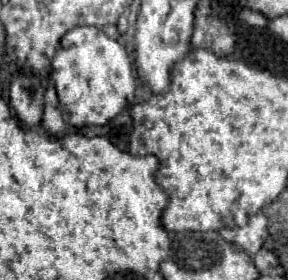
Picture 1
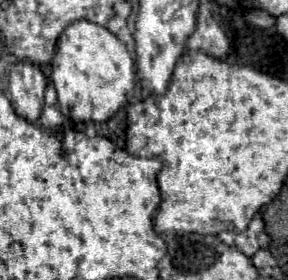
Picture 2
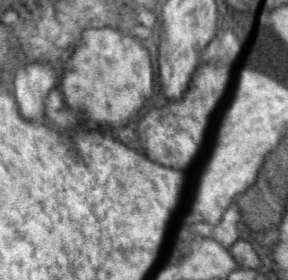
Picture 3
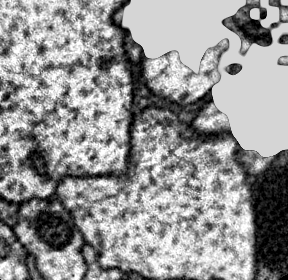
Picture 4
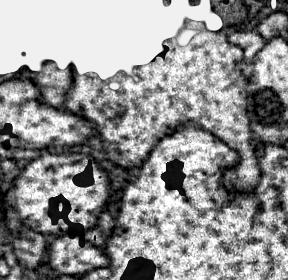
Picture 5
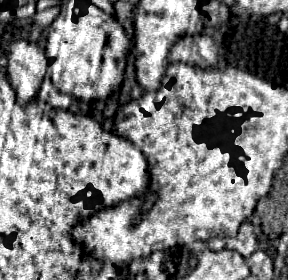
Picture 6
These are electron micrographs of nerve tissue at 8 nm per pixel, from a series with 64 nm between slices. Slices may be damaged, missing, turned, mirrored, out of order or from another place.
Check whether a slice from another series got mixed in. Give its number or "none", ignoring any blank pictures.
none

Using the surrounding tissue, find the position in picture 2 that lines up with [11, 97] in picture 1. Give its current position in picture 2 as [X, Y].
[11, 96]

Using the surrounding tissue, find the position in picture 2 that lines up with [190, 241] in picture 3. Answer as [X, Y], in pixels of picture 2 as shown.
[212, 250]

